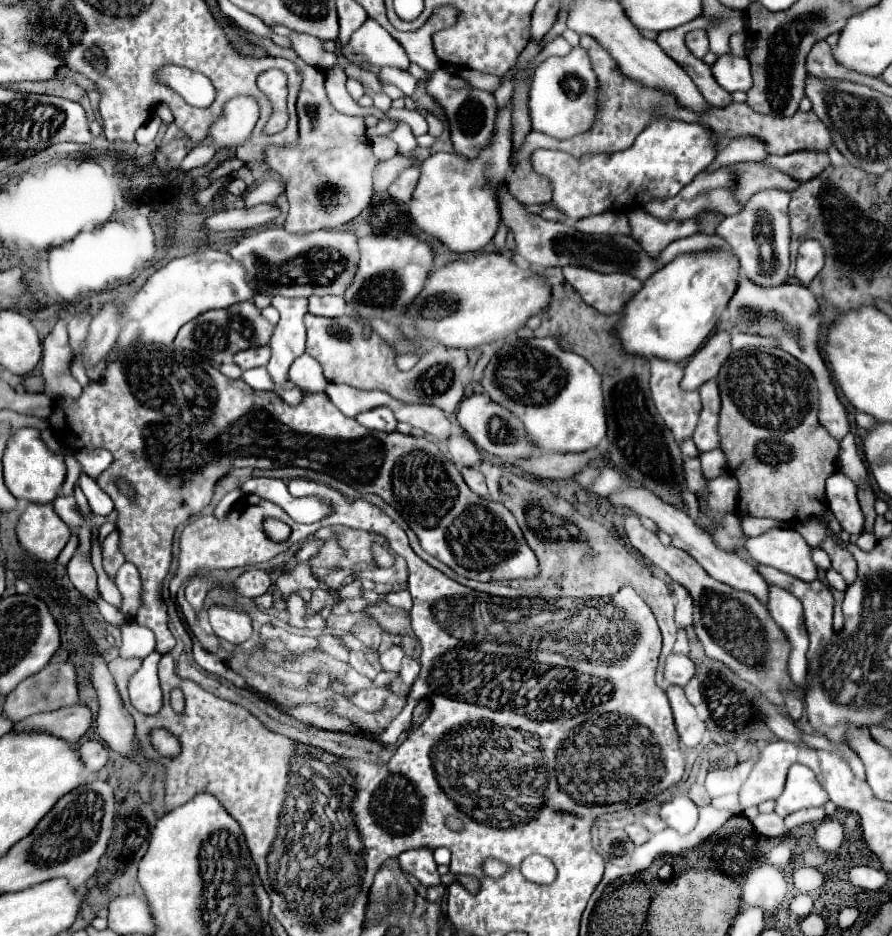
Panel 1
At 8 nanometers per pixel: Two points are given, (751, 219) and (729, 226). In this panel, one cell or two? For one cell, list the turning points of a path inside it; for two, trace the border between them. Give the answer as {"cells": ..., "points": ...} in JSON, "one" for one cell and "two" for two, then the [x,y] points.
{"cells":"one","points":[[731,224]]}

